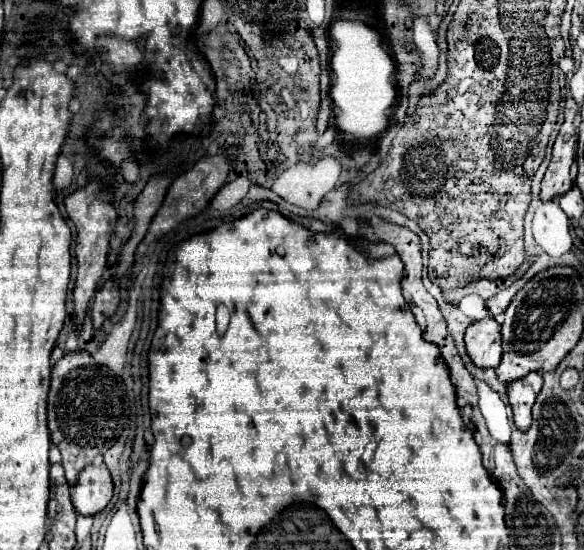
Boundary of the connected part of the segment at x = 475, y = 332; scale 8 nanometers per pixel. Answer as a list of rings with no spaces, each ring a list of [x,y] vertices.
[[[493,317],[471,323],[465,331],[465,349],[477,367],[497,367],[501,361],[501,325]]]

